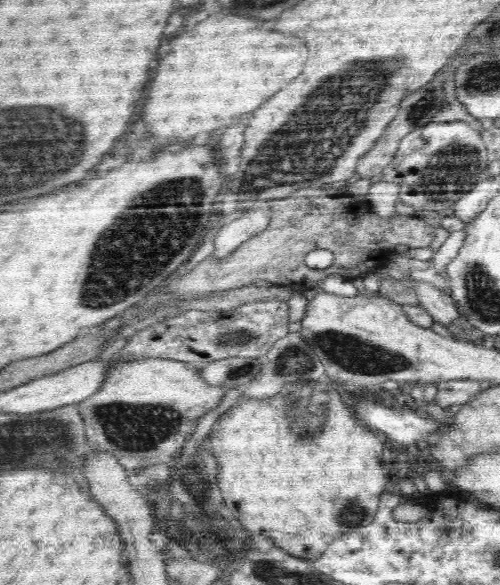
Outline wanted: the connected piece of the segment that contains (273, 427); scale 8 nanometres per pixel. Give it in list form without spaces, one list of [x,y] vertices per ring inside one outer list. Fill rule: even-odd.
[[[309,380],[298,381],[295,384],[285,384],[280,392],[275,396],[265,398],[265,401],[258,401],[255,398],[249,398],[245,403],[237,403],[219,419],[217,423],[217,433],[211,433],[211,451],[219,463],[219,475],[217,483],[223,493],[224,505],[229,508],[236,519],[246,530],[257,535],[265,535],[275,539],[275,545],[279,545],[283,551],[303,559],[315,561],[321,557],[321,553],[327,549],[327,543],[337,539],[343,533],[349,533],[349,529],[361,524],[367,525],[373,521],[375,511],[377,511],[377,501],[379,495],[383,493],[387,483],[388,475],[382,467],[381,456],[383,455],[383,445],[375,431],[366,428],[356,418],[356,413],[351,409],[341,391],[333,381],[314,382]]]

